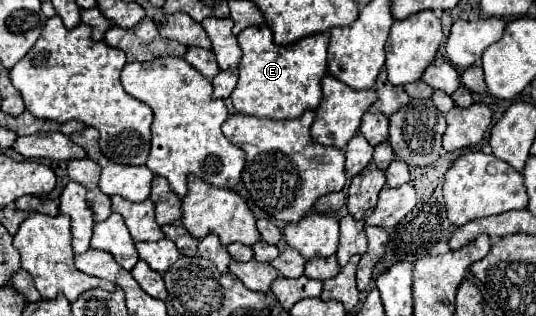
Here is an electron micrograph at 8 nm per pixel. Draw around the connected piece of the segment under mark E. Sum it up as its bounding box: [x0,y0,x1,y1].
[231,26,327,118]

